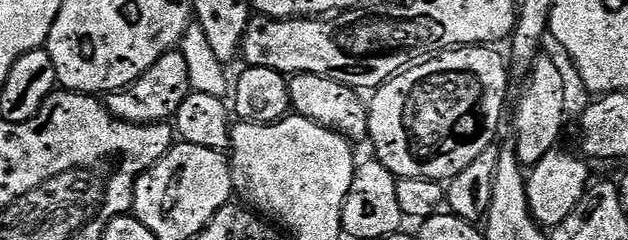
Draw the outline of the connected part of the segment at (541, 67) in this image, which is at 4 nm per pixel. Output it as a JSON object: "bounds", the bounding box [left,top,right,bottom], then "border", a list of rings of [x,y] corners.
{"bounds":[516,55,569,167],"border":[[[540,55],[532,64],[530,74],[523,86],[524,94],[516,105],[516,158],[521,165],[531,167],[537,165],[552,149],[561,144],[560,136],[564,133],[564,112],[569,112],[565,102],[565,83],[558,71],[554,59],[548,55]]]}

